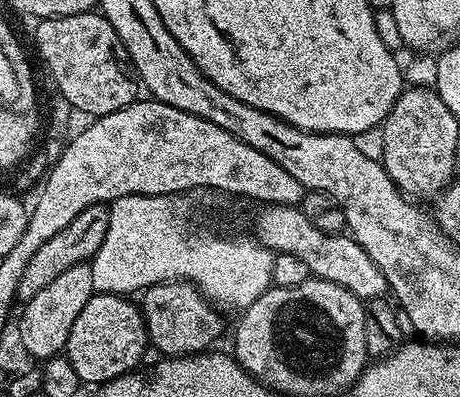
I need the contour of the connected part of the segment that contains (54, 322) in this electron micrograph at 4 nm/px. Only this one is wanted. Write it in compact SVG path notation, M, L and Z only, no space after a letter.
M88 262L78 264L74 268L66 268L62 276L50 280L42 292L35 294L29 302L23 303L24 311L20 314L18 327L21 332L23 347L33 360L47 360L57 357L67 347L70 328L74 328L74 320L78 320L78 312L86 308L94 293L94 276Z

